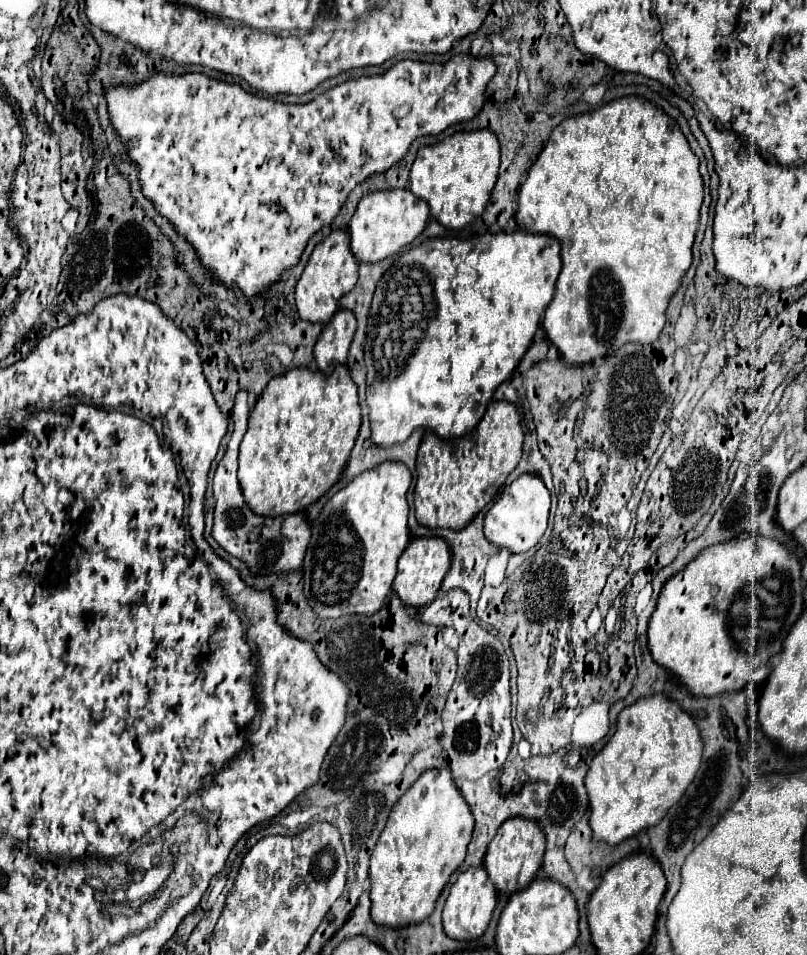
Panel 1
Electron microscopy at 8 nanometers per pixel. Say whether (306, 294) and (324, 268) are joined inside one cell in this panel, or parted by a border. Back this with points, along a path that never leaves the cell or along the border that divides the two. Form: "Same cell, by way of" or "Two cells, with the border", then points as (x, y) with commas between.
Same cell, by way of (307, 294)

